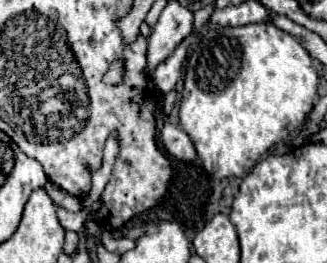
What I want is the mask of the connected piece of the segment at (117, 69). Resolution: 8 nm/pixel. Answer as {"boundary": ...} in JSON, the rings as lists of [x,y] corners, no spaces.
{"boundary":[[[116,59],[116,61],[110,65],[110,69],[106,71],[104,83],[118,85],[118,83],[122,83],[122,79],[124,79],[124,59]]]}

